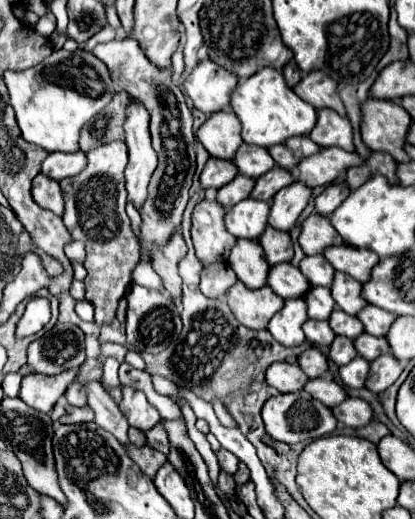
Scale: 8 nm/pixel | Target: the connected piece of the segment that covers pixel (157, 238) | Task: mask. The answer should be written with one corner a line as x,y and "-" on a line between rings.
114,39
102,45
96,45
94,55
106,63
112,73
112,81
140,99
150,113
150,135
152,147
158,153
158,167
152,175
148,185
148,197
140,209
142,225
140,225
140,239
142,239
142,257
150,261
152,251
158,245
166,245
172,233
180,229
182,213
188,201
188,189
192,185
192,177
196,171
196,155
194,155
194,133
192,133
192,111
184,103
184,95
180,97
178,87
172,83
170,75
172,69
158,69
152,61
142,53
134,39

